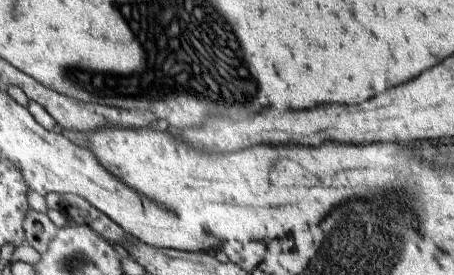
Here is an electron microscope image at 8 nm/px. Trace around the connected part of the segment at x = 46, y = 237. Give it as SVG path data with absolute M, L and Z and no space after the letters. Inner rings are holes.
M31 208L24 219L25 239L40 254L47 252L58 228L50 221L46 213Z

